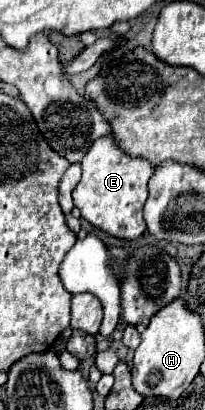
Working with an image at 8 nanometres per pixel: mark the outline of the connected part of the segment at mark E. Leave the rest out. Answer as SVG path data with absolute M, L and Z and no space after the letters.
M112 136L98 138L86 152L82 164L82 180L72 192L74 206L82 212L82 218L88 220L98 230L104 230L110 236L120 240L138 240L146 230L142 208L148 196L148 180L154 172L148 160L132 158L126 154Z

